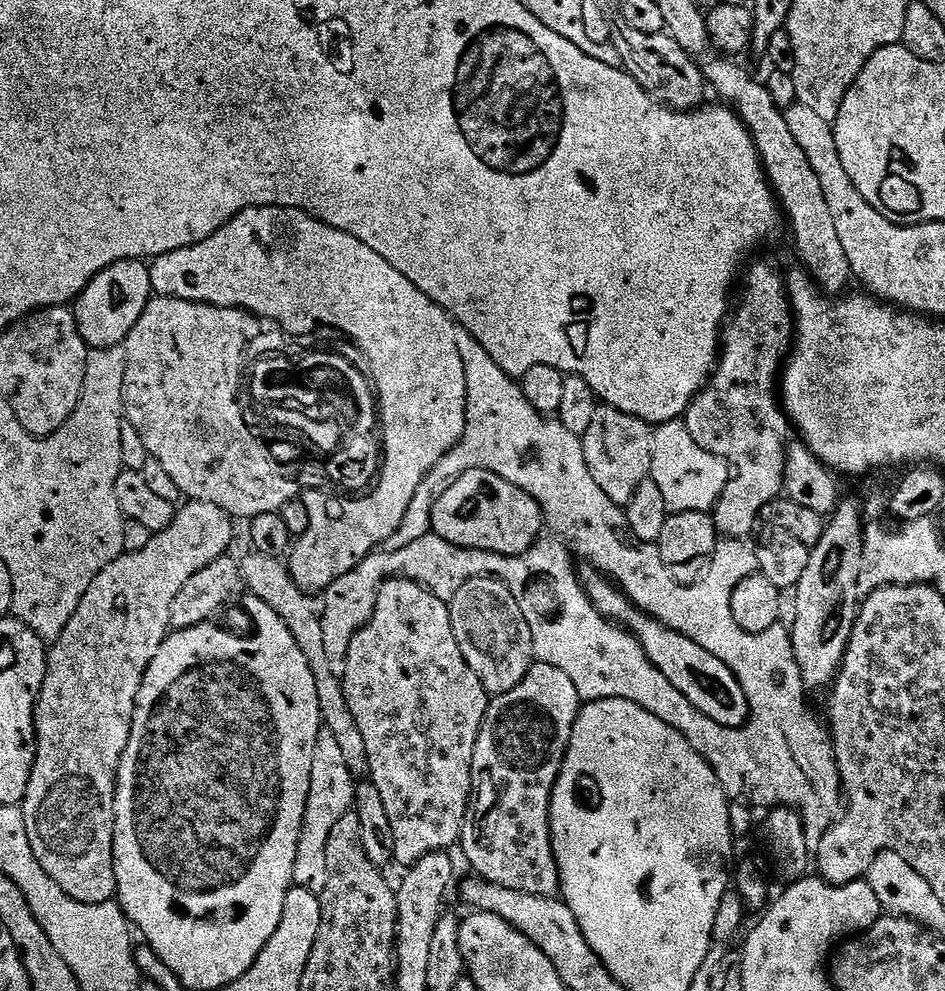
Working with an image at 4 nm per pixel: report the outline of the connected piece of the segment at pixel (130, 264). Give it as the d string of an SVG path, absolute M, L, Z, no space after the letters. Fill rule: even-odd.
M123 260L102 270L74 301L76 326L89 349L123 345L153 296L150 267L145 261Z

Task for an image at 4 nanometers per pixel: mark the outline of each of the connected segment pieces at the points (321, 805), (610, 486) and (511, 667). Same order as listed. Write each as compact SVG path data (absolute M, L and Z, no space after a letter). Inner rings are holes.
M328 726L321 727L312 748L310 794L292 871L295 887L319 894L326 886L326 838L330 838L330 830L334 830L338 818L345 816L353 807L352 799L355 796L356 784L352 781L352 772L348 769L347 758L344 757L344 748Z
M600 406L594 414L594 422L590 422L590 430L586 430L582 437L586 466L590 466L594 482L598 482L604 493L621 506L627 506L630 498L634 498L634 490L638 490L640 483L650 476L650 461L642 451L646 440L645 437L644 440L640 437L640 431L645 431L645 428L644 421L637 416L631 416L617 408Z
M494 576L470 578L466 586L454 594L448 609L454 642L458 642L462 658L466 658L470 670L480 679L489 697L495 698L514 690L534 663L532 635L530 626L526 626L526 618L522 618L522 609L504 581Z

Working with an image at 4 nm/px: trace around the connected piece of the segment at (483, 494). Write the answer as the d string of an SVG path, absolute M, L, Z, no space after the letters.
M486 470L462 472L453 480L456 481L432 504L431 531L443 543L479 552L520 556L540 539L544 514L526 490Z

